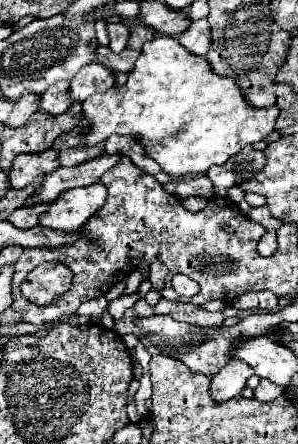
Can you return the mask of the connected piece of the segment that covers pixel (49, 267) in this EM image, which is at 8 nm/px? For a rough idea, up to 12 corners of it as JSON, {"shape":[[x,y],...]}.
{"shape":[[44,262],[22,282],[34,304],[50,304],[72,284],[72,272]]}

